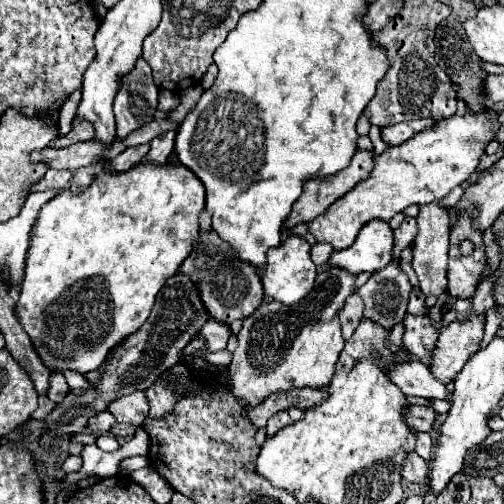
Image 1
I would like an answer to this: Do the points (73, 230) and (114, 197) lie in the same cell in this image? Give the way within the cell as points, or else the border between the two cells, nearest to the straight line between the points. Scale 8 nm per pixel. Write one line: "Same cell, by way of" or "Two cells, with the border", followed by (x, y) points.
Same cell, by way of (87, 215)

